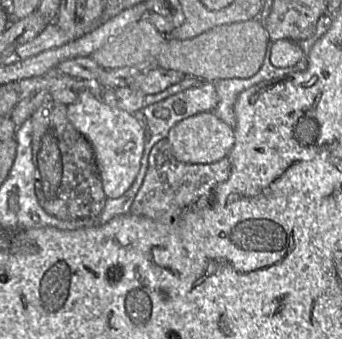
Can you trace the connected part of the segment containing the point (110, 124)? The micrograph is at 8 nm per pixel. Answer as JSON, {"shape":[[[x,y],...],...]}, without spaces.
{"shape":[[[87,90],[76,92],[78,97],[68,105],[67,119],[90,142],[104,193],[108,199],[116,199],[137,177],[144,154],[145,128],[135,114],[121,110]]]}

